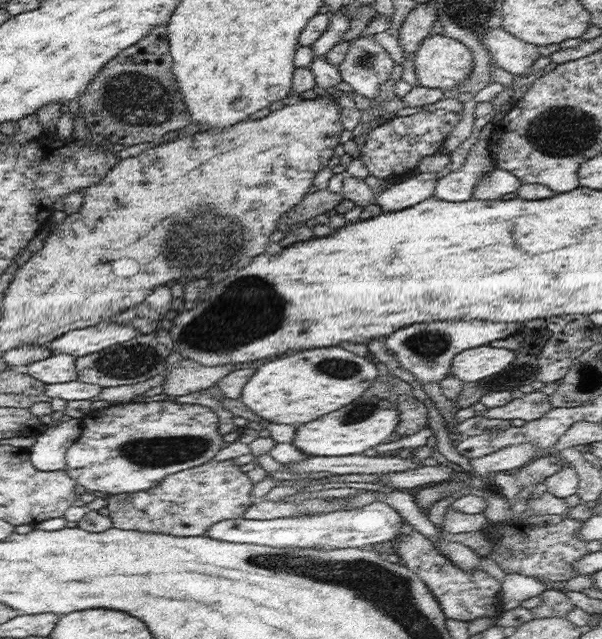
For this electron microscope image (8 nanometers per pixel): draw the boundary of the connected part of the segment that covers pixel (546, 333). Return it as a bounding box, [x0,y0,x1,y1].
[454,319,551,411]

